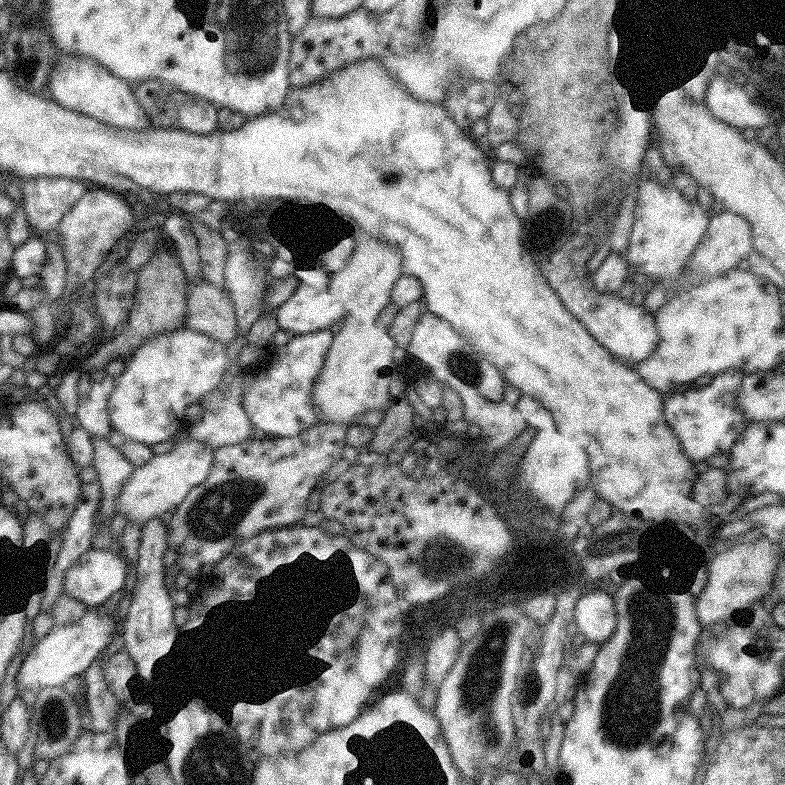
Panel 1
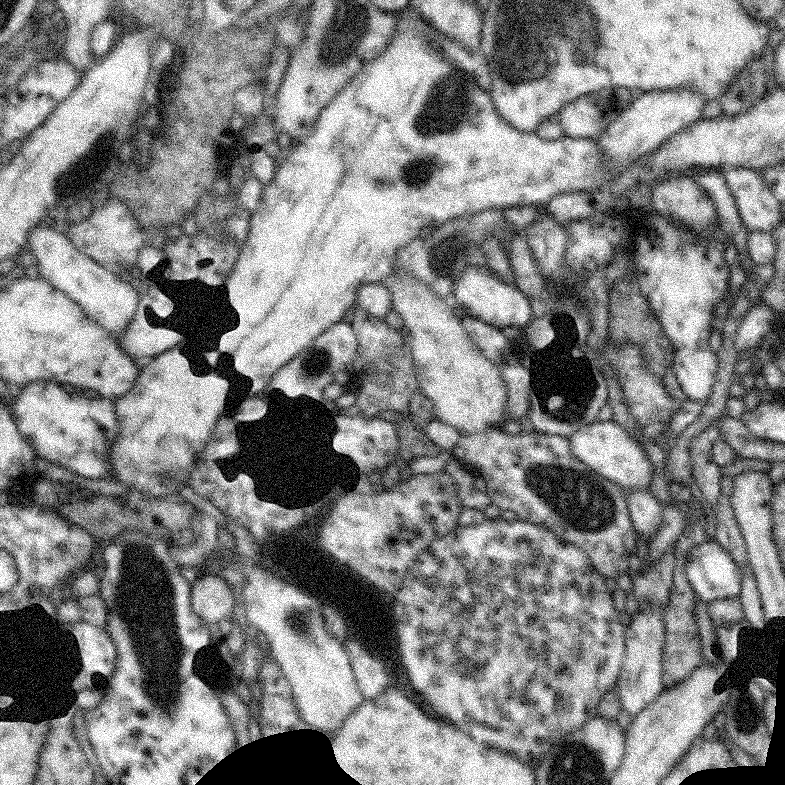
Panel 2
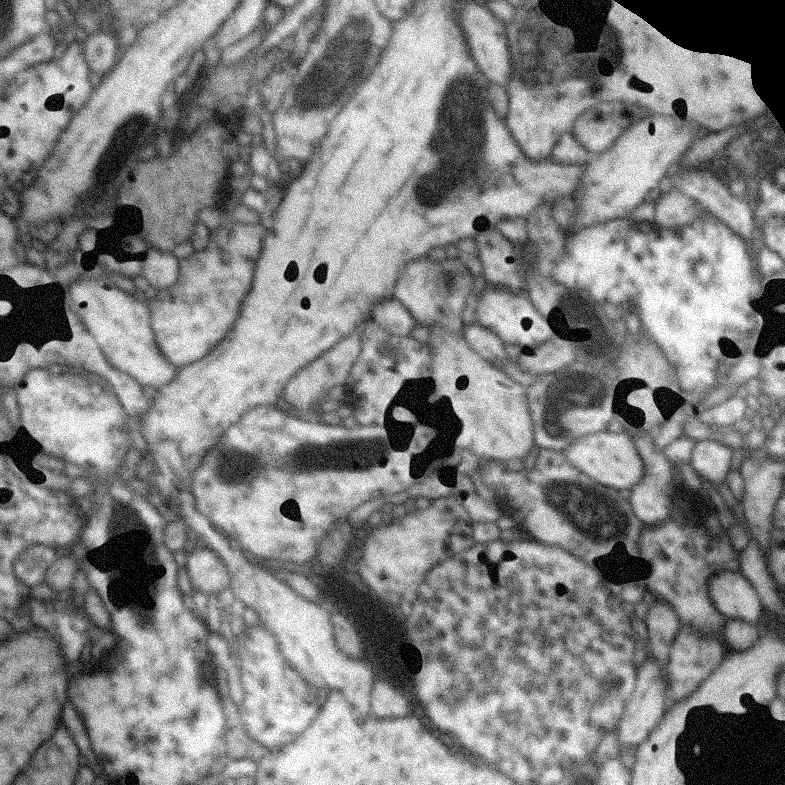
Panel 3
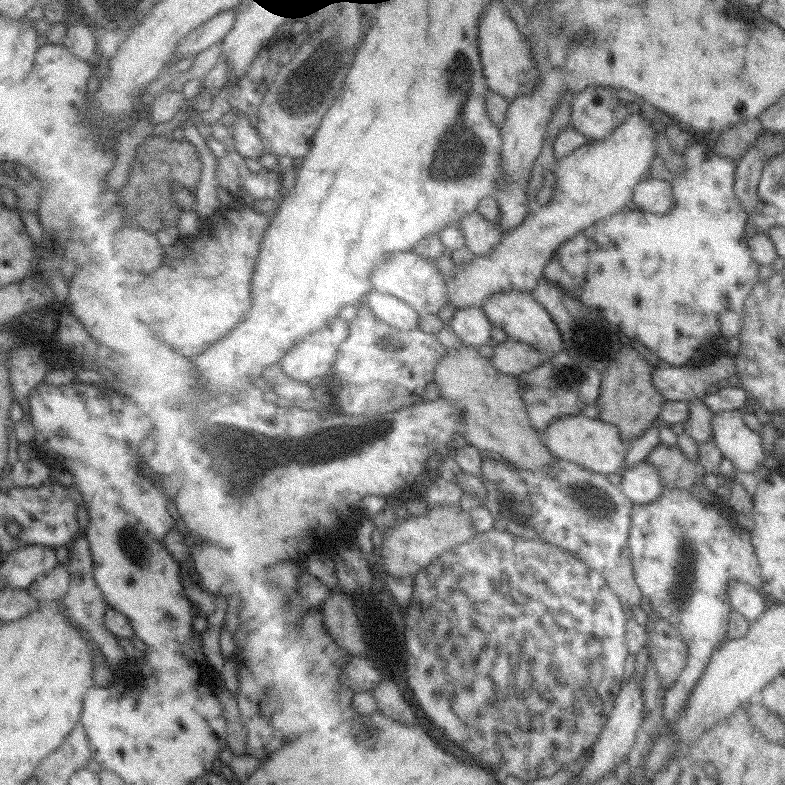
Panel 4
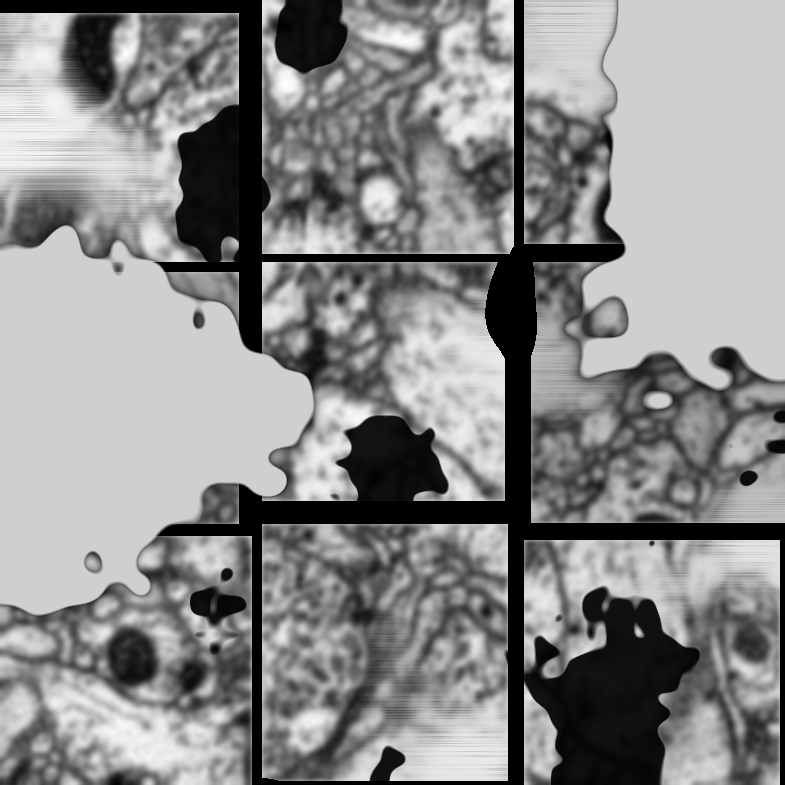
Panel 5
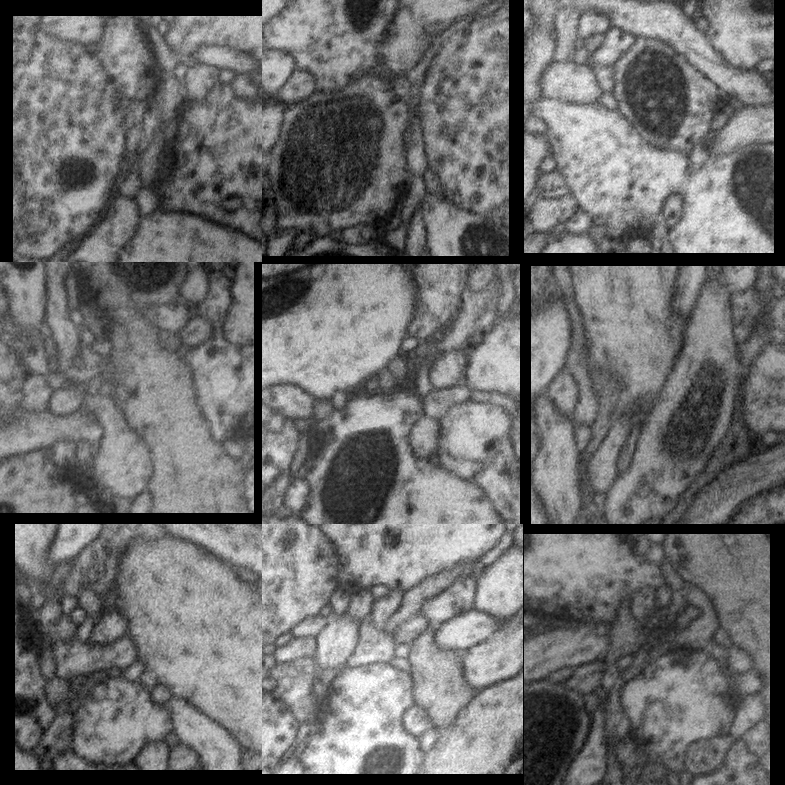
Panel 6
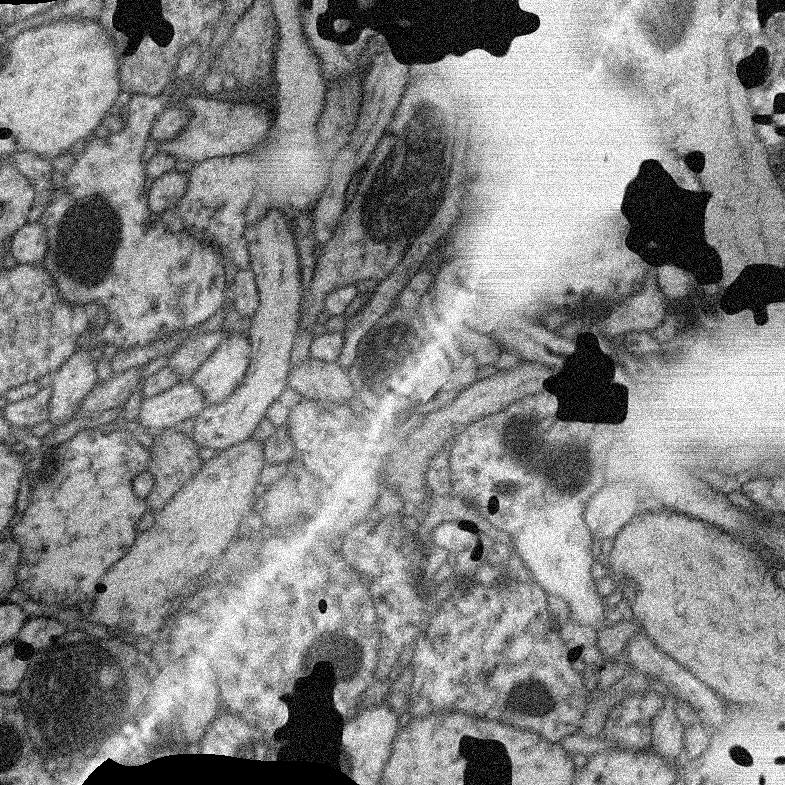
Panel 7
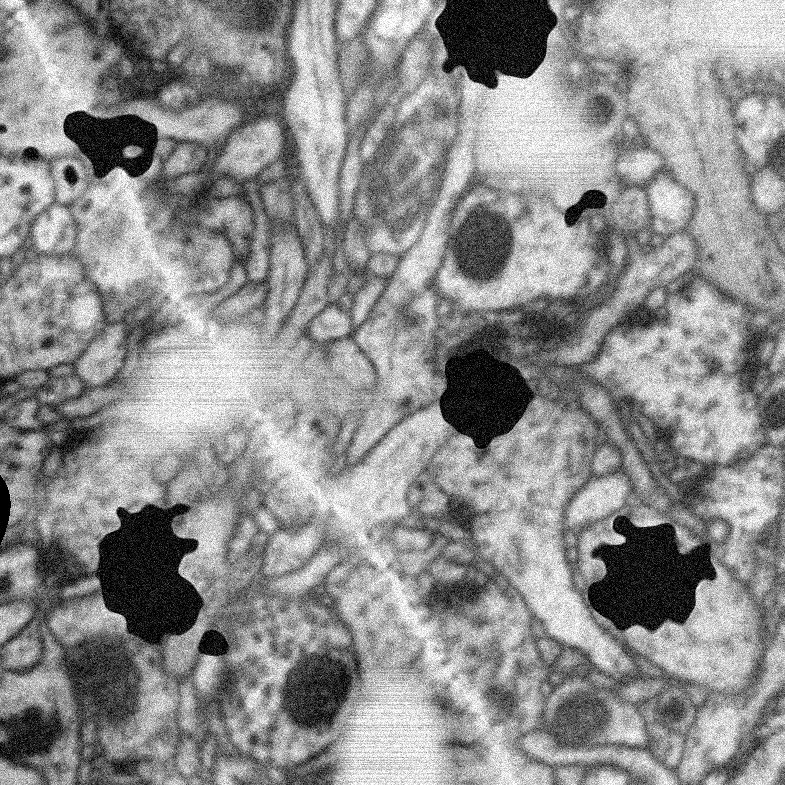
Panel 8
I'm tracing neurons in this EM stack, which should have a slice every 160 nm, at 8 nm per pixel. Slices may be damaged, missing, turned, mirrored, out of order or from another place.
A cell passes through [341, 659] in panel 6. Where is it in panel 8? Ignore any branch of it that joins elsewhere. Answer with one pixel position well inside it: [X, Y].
[105, 358]

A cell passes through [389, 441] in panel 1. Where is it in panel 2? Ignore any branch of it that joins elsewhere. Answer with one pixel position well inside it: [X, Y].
[413, 443]

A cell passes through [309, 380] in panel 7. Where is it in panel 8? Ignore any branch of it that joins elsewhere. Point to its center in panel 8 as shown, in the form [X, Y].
[346, 361]

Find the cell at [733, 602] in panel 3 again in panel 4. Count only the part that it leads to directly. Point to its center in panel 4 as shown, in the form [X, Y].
[744, 600]

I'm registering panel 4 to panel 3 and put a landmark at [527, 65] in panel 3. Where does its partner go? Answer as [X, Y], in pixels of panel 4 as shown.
[520, 57]

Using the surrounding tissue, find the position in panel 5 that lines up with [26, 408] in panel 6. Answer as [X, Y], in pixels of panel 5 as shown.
[287, 167]

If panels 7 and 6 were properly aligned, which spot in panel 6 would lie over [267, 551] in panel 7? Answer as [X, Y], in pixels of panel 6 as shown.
[29, 21]

